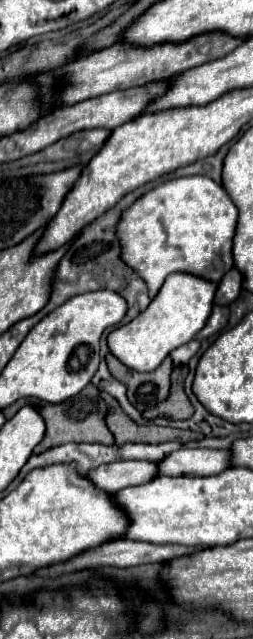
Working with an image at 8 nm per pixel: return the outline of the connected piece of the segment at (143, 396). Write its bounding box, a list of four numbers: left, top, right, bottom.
[106,353,172,411]

